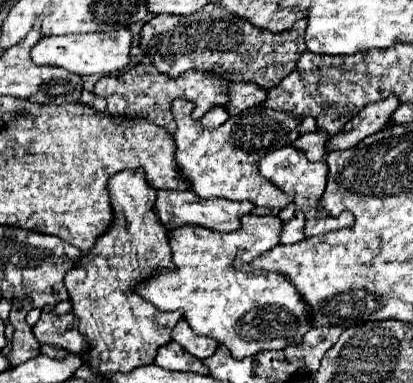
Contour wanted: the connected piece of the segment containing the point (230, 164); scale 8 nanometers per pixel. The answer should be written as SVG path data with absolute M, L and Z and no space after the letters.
M174 100L174 120L178 126L178 130L174 132L174 140L178 146L176 160L182 176L190 182L190 190L204 198L248 200L256 206L268 208L286 208L294 200L294 196L264 180L264 176L258 172L258 162L268 152L288 146L300 138L300 116L294 116L290 112L266 110L266 106L252 106L236 116L230 116L222 126L208 130L192 118L192 110L194 104L190 100Z

